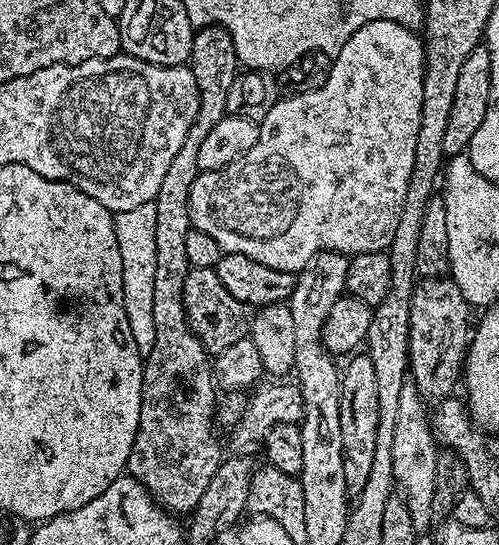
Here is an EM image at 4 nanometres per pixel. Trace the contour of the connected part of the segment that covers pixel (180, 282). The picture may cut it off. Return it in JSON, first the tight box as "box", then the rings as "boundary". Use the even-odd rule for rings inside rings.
{"box":[126,25,241,515],"boundary":[[[220,25],[199,26],[192,35],[190,68],[194,75],[194,83],[198,83],[198,91],[200,92],[200,98],[198,99],[198,115],[194,119],[194,123],[186,135],[186,143],[182,143],[182,147],[178,147],[178,155],[174,155],[174,159],[170,162],[170,168],[166,170],[166,175],[162,178],[162,187],[158,187],[158,195],[155,199],[158,216],[154,218],[154,347],[144,357],[142,407],[140,408],[140,414],[138,415],[138,431],[134,435],[134,447],[130,451],[130,459],[128,460],[128,467],[126,470],[127,476],[134,478],[138,483],[142,483],[142,487],[146,487],[146,491],[151,495],[152,500],[155,501],[161,509],[173,515],[181,515],[180,513],[188,515],[195,511],[198,507],[198,499],[202,499],[202,494],[206,492],[206,486],[210,484],[210,479],[214,479],[214,471],[218,471],[218,467],[222,460],[220,445],[212,438],[212,408],[216,405],[216,393],[218,394],[217,386],[214,384],[214,365],[210,360],[208,350],[205,349],[204,344],[196,338],[194,331],[188,322],[186,307],[184,306],[184,288],[186,287],[186,275],[190,268],[188,260],[186,259],[186,231],[192,229],[192,220],[190,219],[190,187],[194,187],[194,179],[202,172],[202,163],[198,159],[198,150],[201,149],[202,142],[205,141],[206,135],[210,135],[210,130],[214,127],[214,123],[218,123],[226,116],[228,111],[228,108],[226,107],[226,95],[230,91],[230,87],[234,84],[236,74],[241,68],[241,63],[237,59],[236,52],[234,51],[234,39],[230,39],[230,33]]]}

